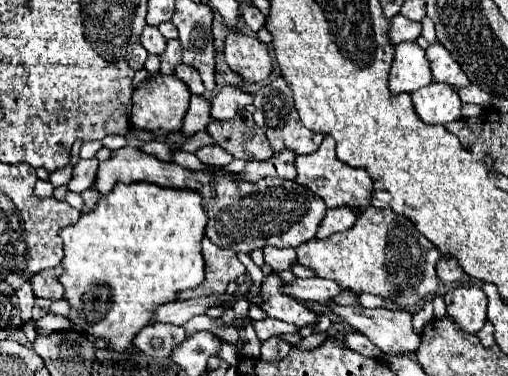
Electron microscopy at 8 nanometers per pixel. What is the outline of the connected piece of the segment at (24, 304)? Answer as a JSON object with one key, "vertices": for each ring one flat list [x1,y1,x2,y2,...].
{"vertices":[[25,281,25,285,17,291,17,297,19,297,19,309,21,309,21,325,19,327,23,327,27,321,31,321,31,309,33,309,33,303,35,303,29,281]]}

